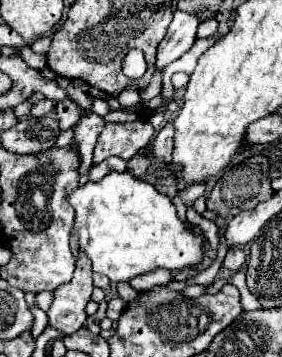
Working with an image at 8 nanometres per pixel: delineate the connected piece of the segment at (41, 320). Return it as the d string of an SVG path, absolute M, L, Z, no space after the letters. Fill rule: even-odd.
M30 307L30 313L34 315L34 325L32 325L32 329L30 329L30 333L32 333L32 337L36 339L44 329L46 329L46 325L48 325L48 315L40 309L40 307Z

